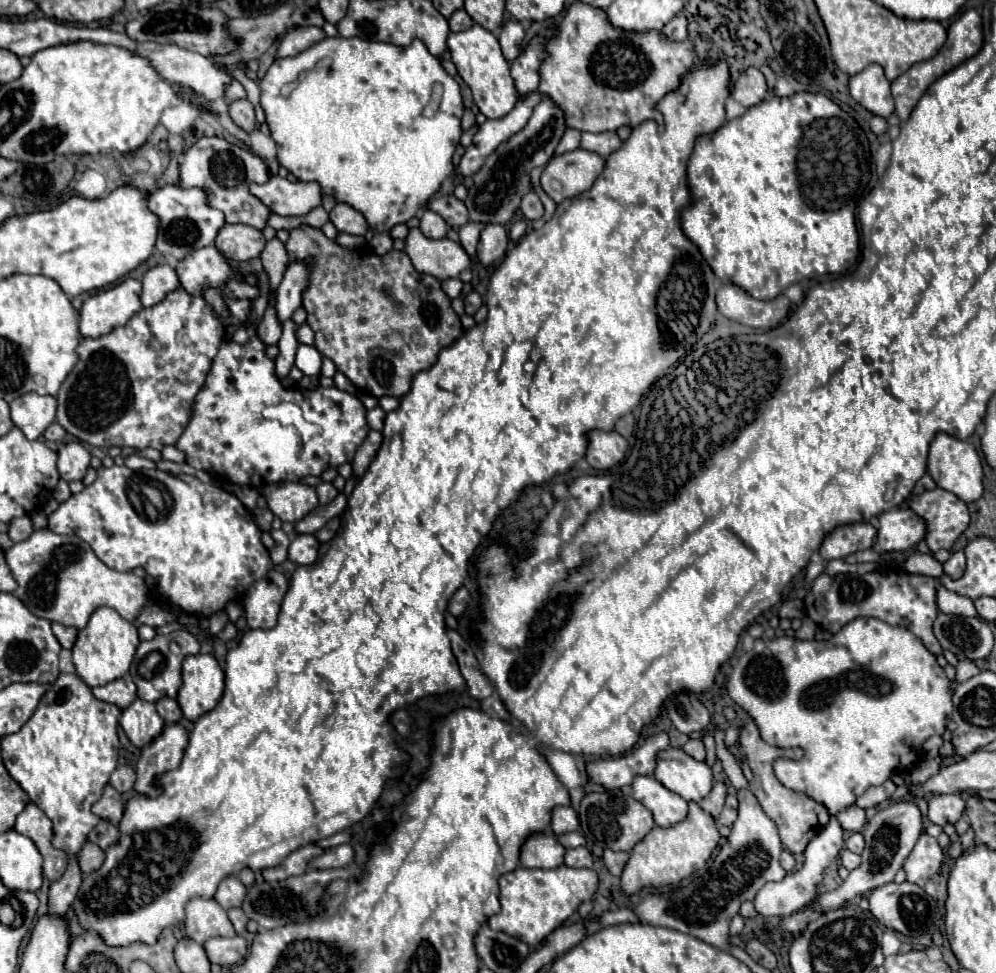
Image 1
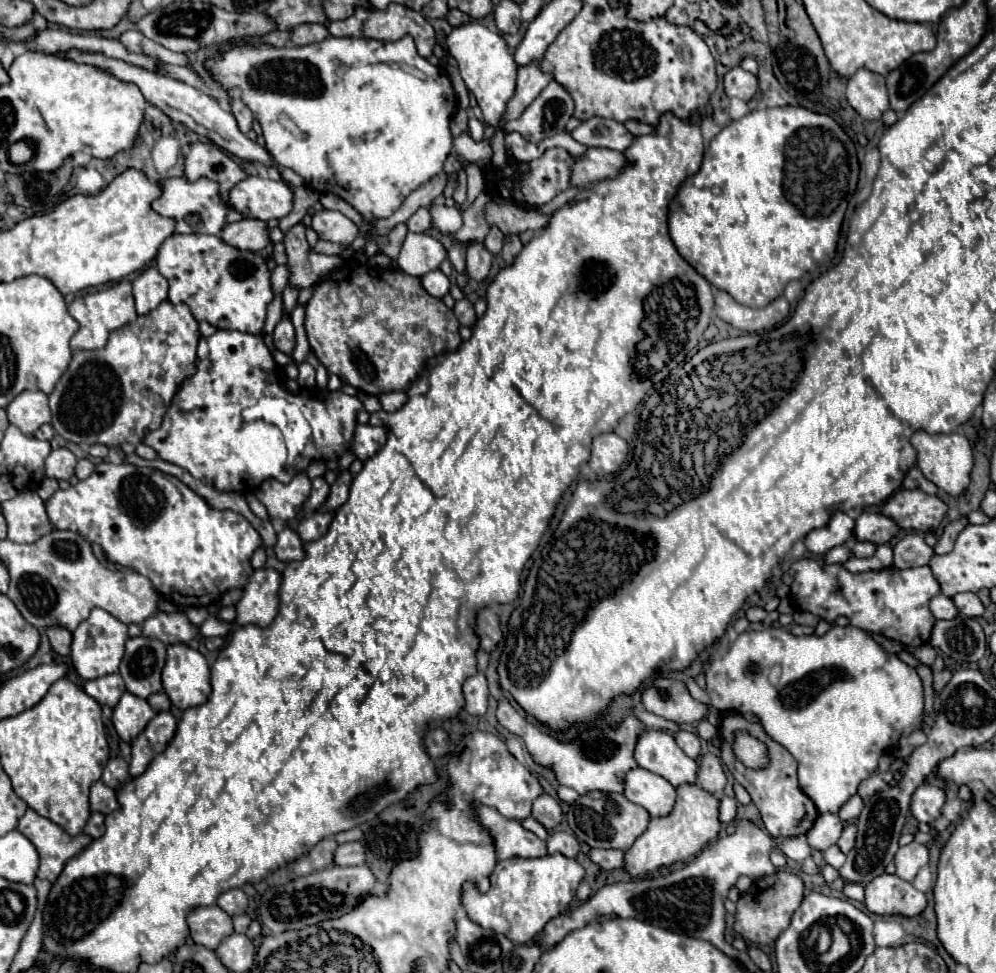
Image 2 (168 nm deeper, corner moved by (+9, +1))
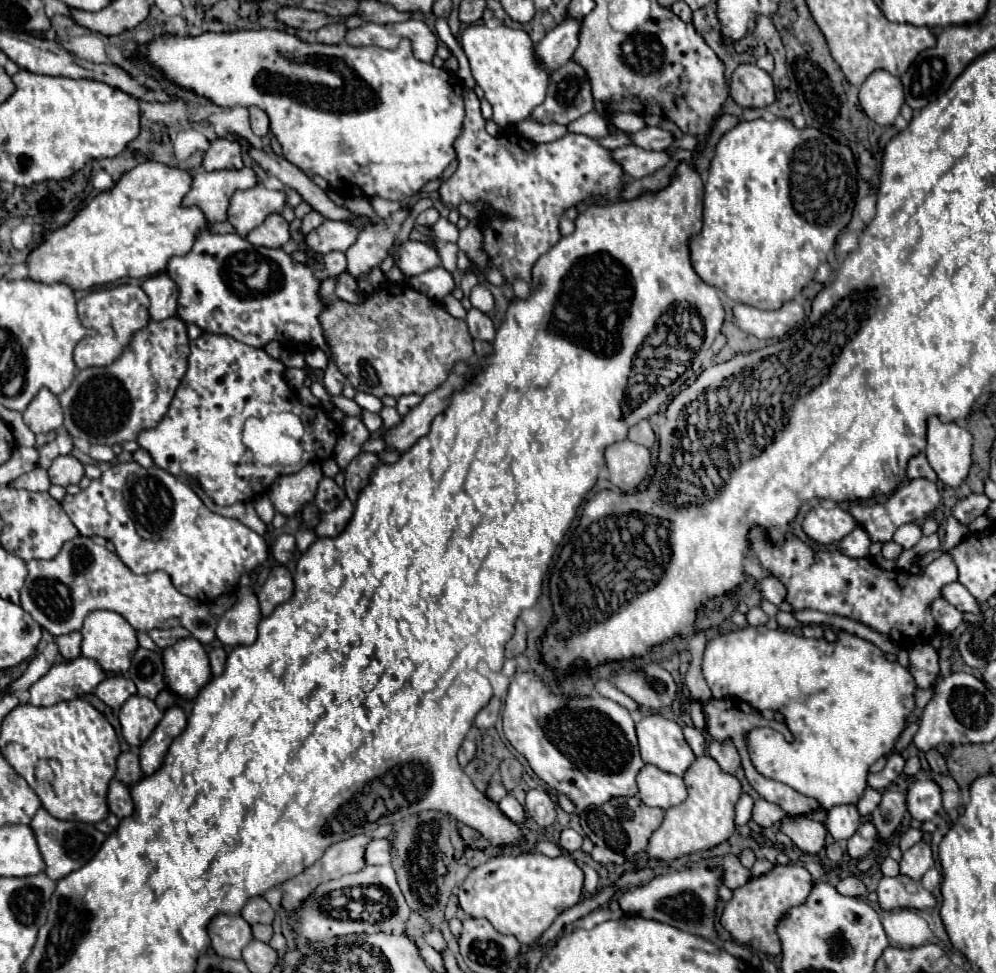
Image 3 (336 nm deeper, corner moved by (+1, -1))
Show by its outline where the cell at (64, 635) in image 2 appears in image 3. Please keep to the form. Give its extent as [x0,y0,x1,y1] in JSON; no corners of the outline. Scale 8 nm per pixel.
[55,633,81,661]

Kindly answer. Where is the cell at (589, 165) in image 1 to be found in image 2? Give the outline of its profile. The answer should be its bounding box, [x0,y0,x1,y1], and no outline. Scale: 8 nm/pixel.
[571,147,627,187]

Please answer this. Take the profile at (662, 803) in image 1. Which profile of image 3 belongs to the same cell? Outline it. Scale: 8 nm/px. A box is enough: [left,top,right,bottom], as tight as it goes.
[637,765,687,811]

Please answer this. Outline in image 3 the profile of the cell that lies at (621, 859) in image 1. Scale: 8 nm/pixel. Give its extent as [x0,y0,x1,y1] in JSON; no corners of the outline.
[591,847,627,865]

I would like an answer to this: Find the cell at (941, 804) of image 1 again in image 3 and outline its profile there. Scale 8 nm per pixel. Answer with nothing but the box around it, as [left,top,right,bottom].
[907,779,941,823]

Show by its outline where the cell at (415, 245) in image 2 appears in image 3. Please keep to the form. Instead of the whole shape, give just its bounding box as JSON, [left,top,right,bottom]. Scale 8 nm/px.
[391,241,441,277]

